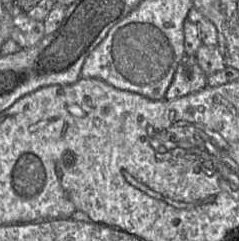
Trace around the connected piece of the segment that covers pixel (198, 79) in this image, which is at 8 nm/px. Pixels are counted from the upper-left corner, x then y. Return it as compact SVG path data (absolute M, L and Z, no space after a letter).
M185 55L179 62L164 99L174 100L198 92L207 86L207 78L195 56Z

